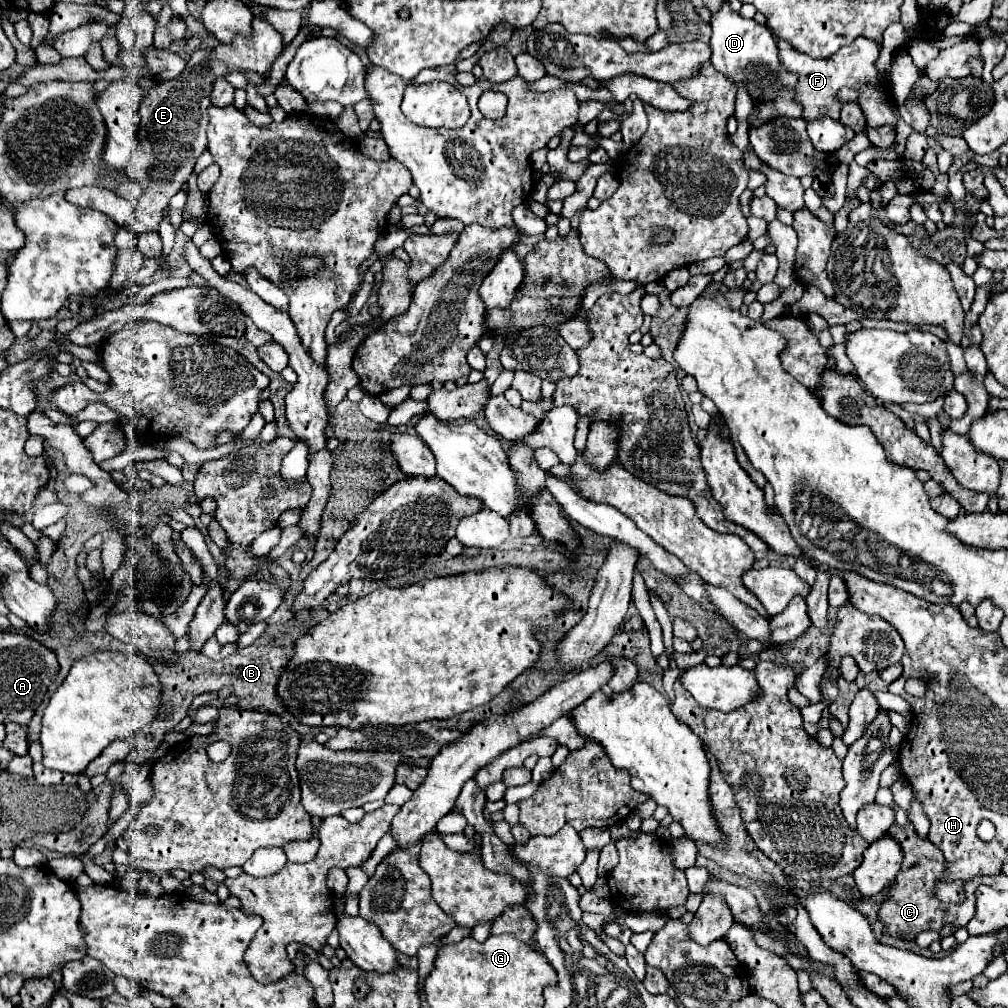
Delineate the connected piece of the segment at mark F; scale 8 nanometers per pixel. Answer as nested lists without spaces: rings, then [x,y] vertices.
[[[857,37],[857,41],[853,41],[847,47],[841,47],[833,57],[827,59],[813,59],[807,53],[793,49],[793,45],[787,43],[785,39],[779,39],[777,47],[779,47],[781,65],[785,65],[789,73],[797,75],[797,85],[793,87],[793,93],[795,93],[795,101],[801,101],[803,105],[803,119],[807,121],[815,121],[817,117],[839,119],[841,101],[837,101],[837,93],[843,87],[849,87],[859,93],[855,103],[863,109],[869,127],[877,129],[883,125],[891,125],[891,127],[897,125],[897,115],[893,111],[895,101],[893,101],[889,77],[879,75],[879,69],[875,65],[881,53],[881,43],[869,41],[867,37]]]

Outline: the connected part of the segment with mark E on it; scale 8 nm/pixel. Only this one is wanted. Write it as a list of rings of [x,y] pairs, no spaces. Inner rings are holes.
[[[255,17],[253,37],[237,37],[231,45],[217,45],[213,49],[197,49],[187,59],[185,71],[169,81],[155,81],[153,89],[145,95],[141,103],[141,127],[139,127],[139,151],[147,155],[149,161],[149,179],[141,183],[143,195],[155,199],[155,213],[151,219],[135,219],[135,223],[145,225],[149,231],[159,231],[163,221],[163,209],[169,205],[171,197],[183,189],[189,181],[195,161],[207,147],[207,109],[211,105],[209,95],[213,81],[223,79],[229,73],[259,73],[269,77],[273,63],[283,53],[283,37],[267,21]]]

